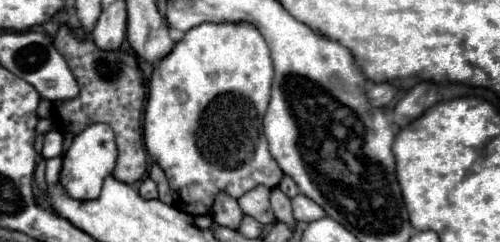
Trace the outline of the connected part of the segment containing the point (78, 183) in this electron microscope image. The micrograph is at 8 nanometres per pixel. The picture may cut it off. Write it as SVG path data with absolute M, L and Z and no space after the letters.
M101 122L87 126L73 138L71 146L67 148L67 152L63 156L61 186L63 186L65 194L75 200L97 198L103 188L103 178L107 178L107 174L113 174L115 162L117 162L117 146L115 146L115 134L113 134L111 126L101 124Z

